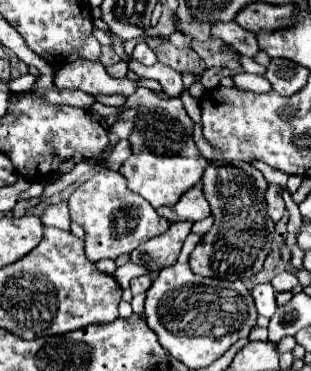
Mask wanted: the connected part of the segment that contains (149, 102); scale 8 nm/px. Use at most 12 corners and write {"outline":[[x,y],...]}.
{"outline":[[140,87],[128,189],[174,205],[210,165],[178,97]]}

